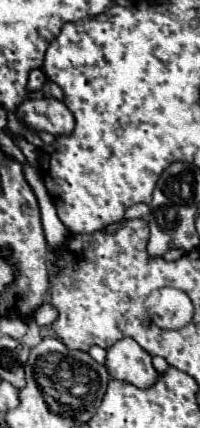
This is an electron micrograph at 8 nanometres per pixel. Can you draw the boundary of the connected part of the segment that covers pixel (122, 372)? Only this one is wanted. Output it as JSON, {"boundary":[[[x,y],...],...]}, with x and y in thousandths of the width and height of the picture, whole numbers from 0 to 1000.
{"boundary":[[[610,790],[540,813],[530,855],[560,883],[650,893],[690,907],[750,907],[810,879],[770,860],[760,832],[730,827],[730,818],[710,818],[710,808],[690,808],[660,790]]]}

